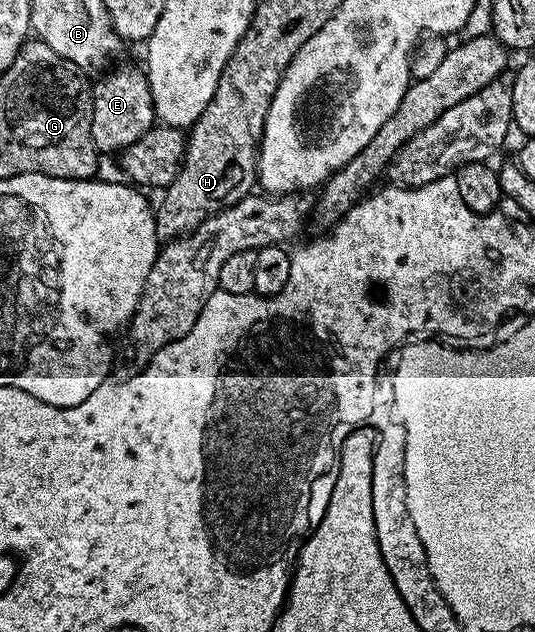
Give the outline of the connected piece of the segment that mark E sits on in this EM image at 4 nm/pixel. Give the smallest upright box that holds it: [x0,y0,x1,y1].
[91,68,157,154]

